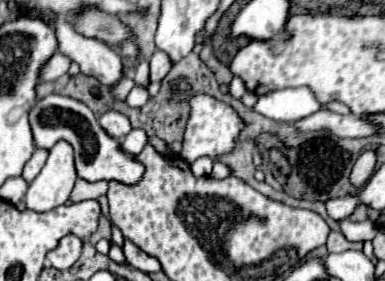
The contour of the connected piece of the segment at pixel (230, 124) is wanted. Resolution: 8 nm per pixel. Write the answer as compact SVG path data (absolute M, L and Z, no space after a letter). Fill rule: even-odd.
M194 94L192 100L190 100L190 110L192 110L192 116L188 118L188 124L186 124L182 154L180 154L188 164L192 164L200 156L210 156L210 158L216 160L216 156L226 154L236 146L238 132L242 130L244 122L234 112L234 108L230 108L228 104L224 104L224 102L220 102L212 96Z

